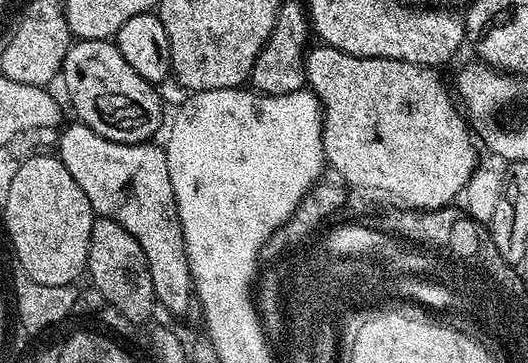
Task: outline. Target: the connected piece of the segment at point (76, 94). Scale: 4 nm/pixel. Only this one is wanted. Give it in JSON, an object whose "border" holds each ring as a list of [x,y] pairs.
{"border":[[[82,38],[70,45],[67,56],[61,65],[60,77],[65,78],[65,90],[69,93],[69,102],[73,105],[76,117],[85,126],[91,127],[99,136],[107,140],[115,140],[123,144],[150,141],[153,133],[161,126],[161,98],[157,95],[158,87],[152,82],[143,80],[127,60],[123,60],[123,52],[119,52],[116,41],[108,38],[91,40]]]}

